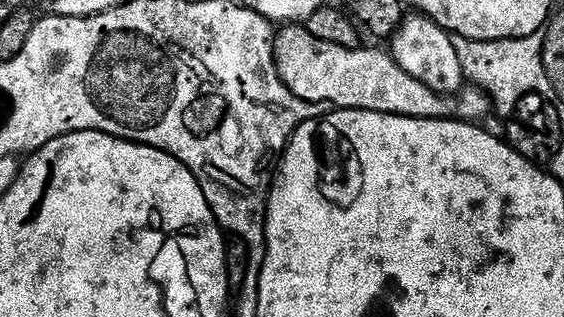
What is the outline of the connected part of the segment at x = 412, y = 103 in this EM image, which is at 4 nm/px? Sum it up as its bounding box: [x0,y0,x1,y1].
[274,25,493,121]

